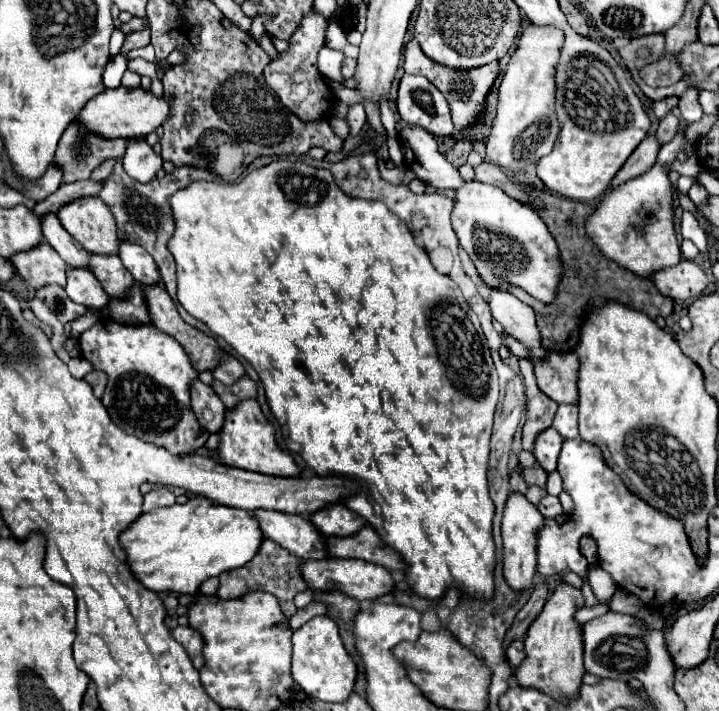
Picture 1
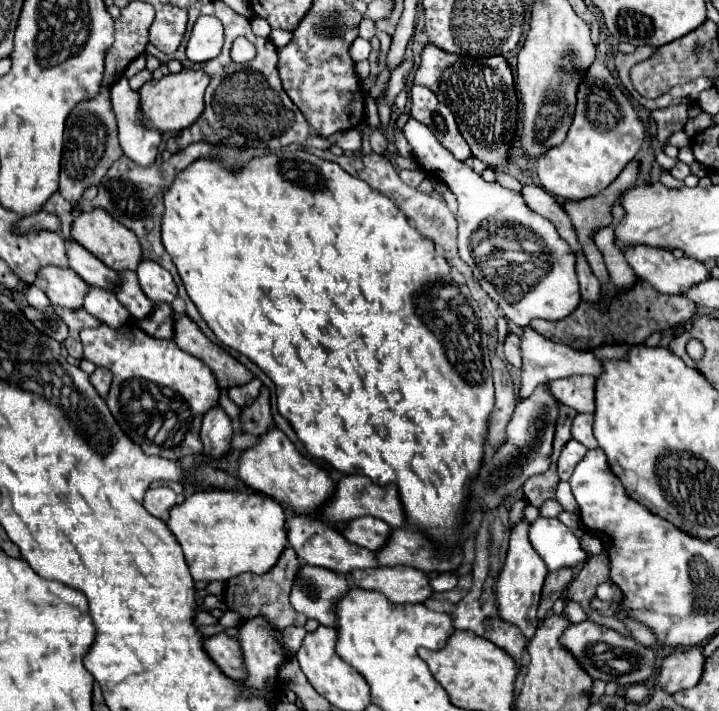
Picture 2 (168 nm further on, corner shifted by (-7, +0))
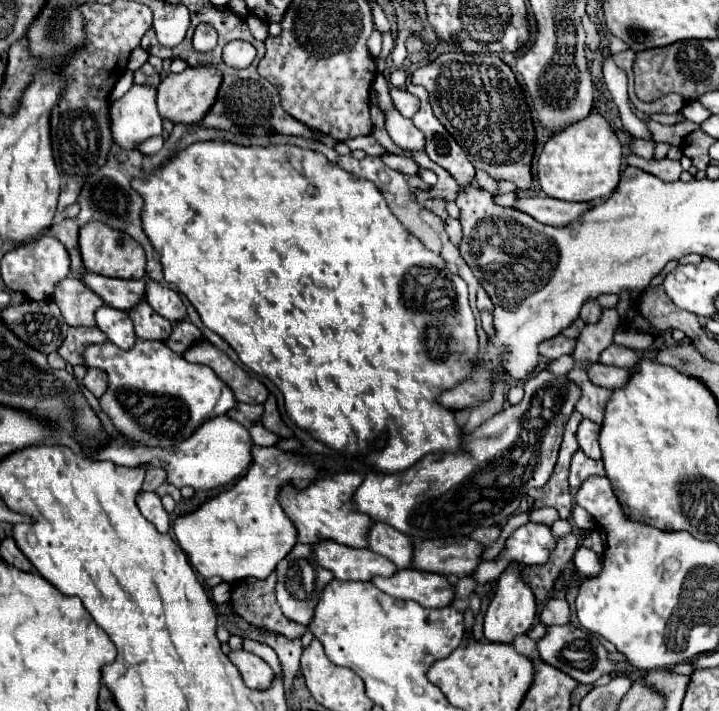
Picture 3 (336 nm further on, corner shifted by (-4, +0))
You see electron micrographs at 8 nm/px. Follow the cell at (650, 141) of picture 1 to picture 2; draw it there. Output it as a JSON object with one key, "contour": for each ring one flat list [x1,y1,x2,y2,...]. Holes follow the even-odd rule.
{"contour":[[632,160,632,162,622,170,622,174,620,174,620,176,618,176,618,178,616,178,606,190,602,190,598,196,592,196,592,198,588,198,588,200,578,200,578,202,568,200,568,202,562,204,564,212,566,212,566,214,570,216,570,220,572,220,572,226,574,226,574,230,576,230,576,236,578,236,578,242,580,242,580,246,582,246,582,250,584,250,586,260,588,260,588,264,590,264,594,276,596,276,602,284,608,282,608,270,606,270,606,266,604,266,602,254,600,254,600,250,596,248,592,236,594,236,598,230,610,226,610,222,612,222,612,204,614,204,614,202,616,202,616,200,618,200,628,188,634,186,636,176,638,176,638,162]]}

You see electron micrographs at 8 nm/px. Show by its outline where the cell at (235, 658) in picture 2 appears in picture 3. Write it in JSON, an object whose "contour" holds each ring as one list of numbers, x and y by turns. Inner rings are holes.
{"contour":[[241,648,241,650,231,650,229,660,237,666,237,670,241,672,241,676,243,676,243,680,249,688,265,690,265,688,271,686,273,670,259,656,255,656,255,654]]}

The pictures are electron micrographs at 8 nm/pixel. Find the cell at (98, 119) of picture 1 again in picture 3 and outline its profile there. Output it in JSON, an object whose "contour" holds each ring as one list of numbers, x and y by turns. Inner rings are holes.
{"contour":[[185,68,181,74,169,74,157,86,157,108,163,120,173,124,199,124,215,102,217,88,221,84,221,72,217,68]]}

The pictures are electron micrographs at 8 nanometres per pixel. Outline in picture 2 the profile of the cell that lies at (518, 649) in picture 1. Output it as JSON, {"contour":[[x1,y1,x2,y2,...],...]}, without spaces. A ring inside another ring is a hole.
{"contour":[[520,520,510,534,510,548,508,548,508,556,502,566,502,572,498,576,496,596,498,596,498,616,508,624,518,626,528,640,534,636,534,632,538,628,536,610,538,610,546,572,548,570,546,570,544,562,540,562,540,556,536,554,536,550,532,548,532,544,528,540,528,524,524,520]]}

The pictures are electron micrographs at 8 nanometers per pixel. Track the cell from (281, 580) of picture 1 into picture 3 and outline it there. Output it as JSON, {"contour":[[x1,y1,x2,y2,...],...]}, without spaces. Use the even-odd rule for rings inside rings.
{"contour":[[275,572,265,580,245,578,241,582,235,582,231,586,233,612,243,620,247,620,249,624,253,624,255,628,283,634,287,638,301,638,305,626,297,624,295,620,289,620,281,612,273,596,275,584,277,584]]}

